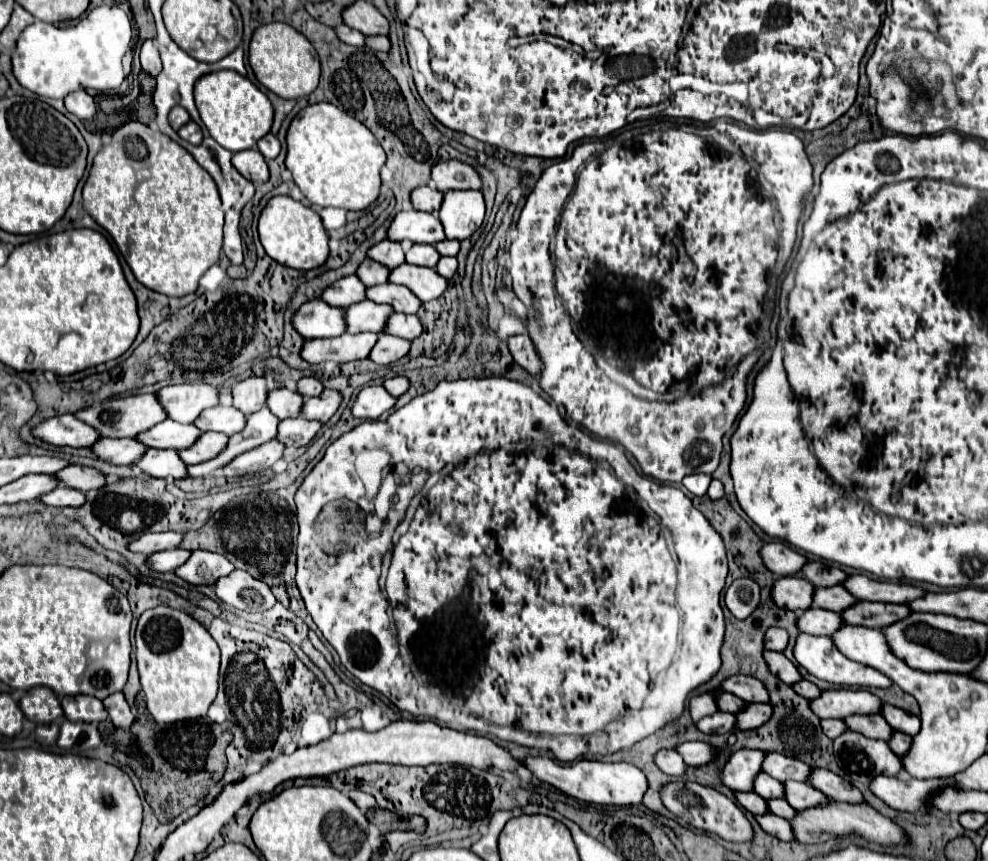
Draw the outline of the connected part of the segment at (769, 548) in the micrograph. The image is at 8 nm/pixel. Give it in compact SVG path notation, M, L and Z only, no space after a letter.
M766 543L760 553L764 559L764 565L774 575L778 575L778 579L786 575L796 575L798 571L802 571L802 565L806 565L808 561L804 555L796 553L784 543Z

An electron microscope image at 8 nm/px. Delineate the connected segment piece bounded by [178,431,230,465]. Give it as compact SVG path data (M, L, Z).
M208 431L190 449L178 451L178 455L188 465L196 465L196 463L202 463L202 461L210 461L210 459L218 457L218 453L222 453L222 449L226 447L226 441L228 439L230 439L228 435Z

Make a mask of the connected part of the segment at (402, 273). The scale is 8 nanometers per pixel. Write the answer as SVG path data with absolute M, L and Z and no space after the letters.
M402 263L400 267L392 269L390 281L406 285L424 303L438 299L448 287L448 279L438 275L436 269L418 267L418 265L410 265L410 263Z

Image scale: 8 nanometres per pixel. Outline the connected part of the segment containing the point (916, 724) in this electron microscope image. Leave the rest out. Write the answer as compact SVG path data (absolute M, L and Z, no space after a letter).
M884 705L882 707L882 717L886 717L886 721L900 733L906 735L916 735L920 731L920 717L910 715L898 707L892 705Z

